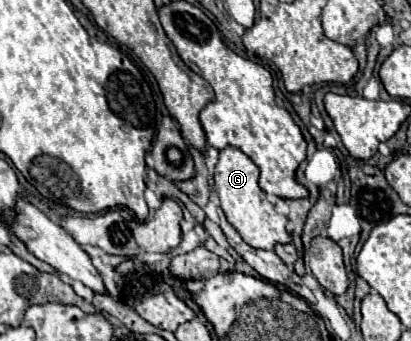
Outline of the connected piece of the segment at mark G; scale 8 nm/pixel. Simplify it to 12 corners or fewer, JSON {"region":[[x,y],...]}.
{"region":[[224,148],[214,190],[228,222],[252,248],[288,244],[258,186],[258,166]]}

